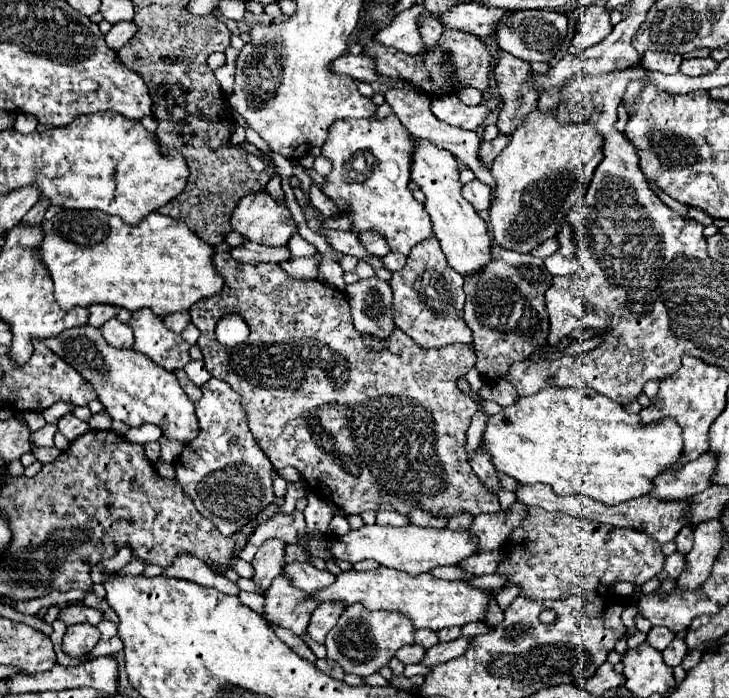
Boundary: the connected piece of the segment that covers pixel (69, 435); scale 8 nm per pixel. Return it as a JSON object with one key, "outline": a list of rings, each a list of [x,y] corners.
{"outline":[[[68,413],[68,415],[64,415],[64,417],[58,421],[58,431],[60,431],[68,441],[74,441],[76,437],[88,433],[90,427],[88,427],[86,421],[80,421],[80,419],[74,417],[72,413]]]}

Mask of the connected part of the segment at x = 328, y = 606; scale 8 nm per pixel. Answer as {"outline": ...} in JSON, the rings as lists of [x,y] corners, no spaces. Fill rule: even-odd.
{"outline":[[[320,603],[312,617],[310,617],[310,625],[308,625],[308,635],[318,641],[324,643],[326,633],[336,625],[340,613],[344,611],[344,607],[340,607],[340,603]]]}

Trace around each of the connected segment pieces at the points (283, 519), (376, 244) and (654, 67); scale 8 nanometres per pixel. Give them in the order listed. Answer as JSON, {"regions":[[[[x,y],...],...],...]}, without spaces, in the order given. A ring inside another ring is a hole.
{"regions":[[[[292,511],[288,515],[284,513],[276,513],[274,517],[270,517],[268,521],[264,521],[262,525],[256,527],[254,535],[248,539],[246,547],[240,551],[240,559],[242,561],[252,561],[254,553],[258,551],[258,547],[272,537],[282,539],[284,543],[298,543],[302,537],[306,535],[306,523],[304,523],[304,515],[302,511]]],[[[370,231],[370,233],[364,233],[364,235],[358,235],[358,237],[360,237],[362,245],[364,245],[372,255],[384,257],[386,253],[390,253],[390,247],[388,247],[388,243],[384,243],[384,237],[372,235],[372,231]]],[[[648,51],[642,57],[642,65],[648,71],[660,71],[660,73],[678,73],[680,63],[682,63],[682,55],[676,55],[676,53]]]]}

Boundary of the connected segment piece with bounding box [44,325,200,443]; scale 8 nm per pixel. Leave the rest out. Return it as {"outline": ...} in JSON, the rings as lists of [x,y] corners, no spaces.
{"outline":[[[90,325],[74,327],[72,331],[64,331],[64,335],[44,339],[44,345],[94,385],[98,399],[112,415],[112,419],[124,421],[130,427],[154,423],[168,439],[180,443],[190,443],[198,435],[200,429],[194,403],[182,391],[176,375],[150,361],[144,353],[108,345],[102,333]]]}

